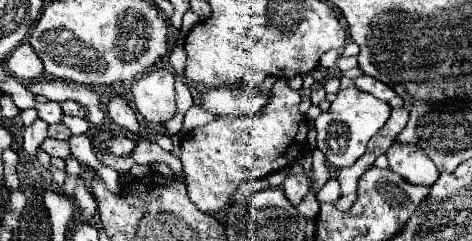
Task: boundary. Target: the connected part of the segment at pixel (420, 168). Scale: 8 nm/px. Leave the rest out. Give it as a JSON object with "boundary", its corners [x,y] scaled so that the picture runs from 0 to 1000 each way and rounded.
{"boundary":[[[833,593],[820,627],[824,693],[837,701],[854,743],[879,768],[917,768],[930,734],[922,676],[905,651],[905,635],[883,602],[862,593]]]}

